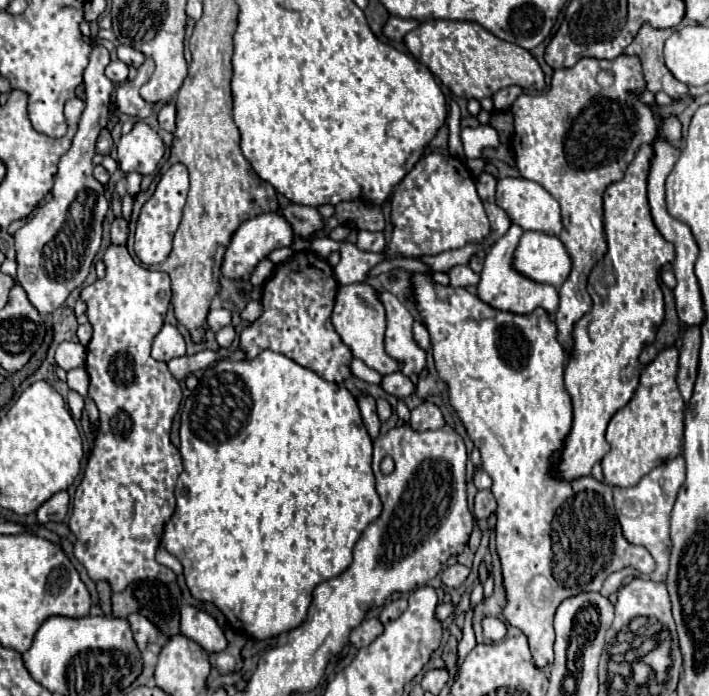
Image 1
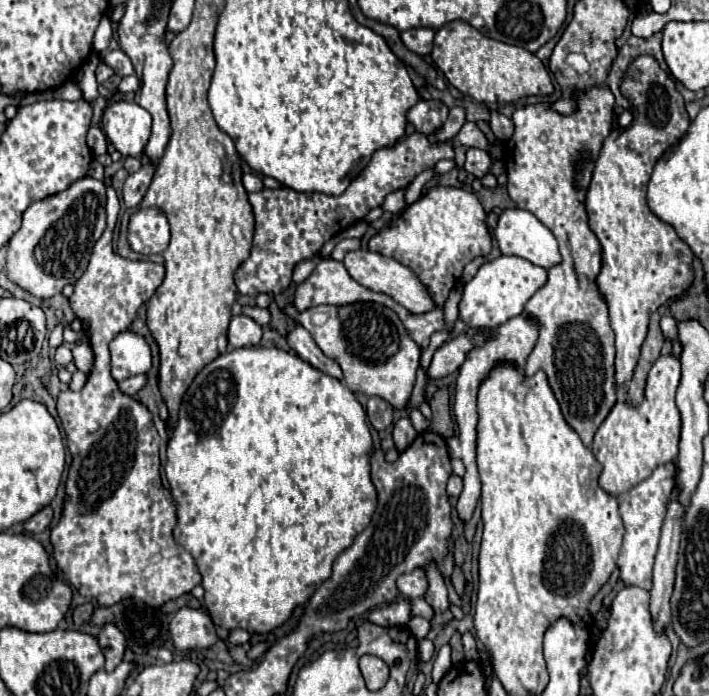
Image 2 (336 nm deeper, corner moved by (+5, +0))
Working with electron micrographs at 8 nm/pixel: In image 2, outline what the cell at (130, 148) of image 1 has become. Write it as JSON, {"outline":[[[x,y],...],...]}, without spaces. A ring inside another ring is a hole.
{"outline":[[[110,103],[102,115],[102,131],[122,157],[140,157],[144,153],[150,125],[150,113],[136,103]]]}

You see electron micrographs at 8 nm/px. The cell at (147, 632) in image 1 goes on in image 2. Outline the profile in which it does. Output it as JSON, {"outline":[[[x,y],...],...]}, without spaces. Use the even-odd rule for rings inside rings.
{"outline":[[[108,623],[102,627],[102,633],[98,635],[98,643],[104,651],[106,657],[106,671],[116,669],[116,665],[120,665],[124,651],[126,651],[126,641],[124,641],[124,633],[120,633],[120,629],[116,629],[116,625]]]}

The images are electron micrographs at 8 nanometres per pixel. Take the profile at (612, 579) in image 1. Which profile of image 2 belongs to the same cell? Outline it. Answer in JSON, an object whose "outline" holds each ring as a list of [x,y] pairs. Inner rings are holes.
{"outline":[[[666,463],[666,465],[656,467],[648,479],[644,479],[630,491],[620,493],[616,497],[618,507],[620,507],[620,517],[626,529],[624,543],[622,543],[616,565],[620,569],[620,579],[624,581],[626,587],[636,585],[646,591],[652,589],[652,561],[656,555],[656,545],[660,539],[660,529],[662,529],[662,521],[666,515],[666,503],[668,503],[672,487],[674,487],[674,465]]]}

